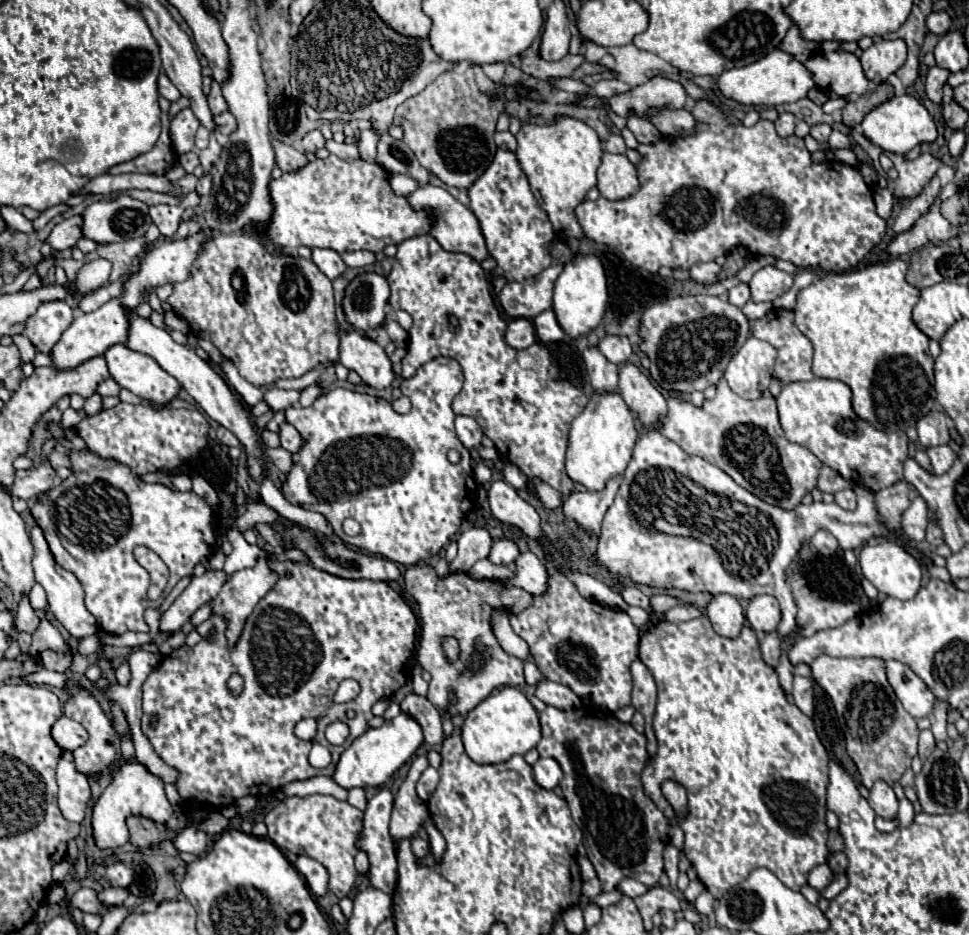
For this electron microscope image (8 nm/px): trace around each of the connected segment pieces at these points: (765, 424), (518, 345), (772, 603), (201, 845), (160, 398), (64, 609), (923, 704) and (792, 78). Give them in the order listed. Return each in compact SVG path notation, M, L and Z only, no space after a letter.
M724 379L718 383L718 395L714 399L704 399L702 407L692 405L680 393L670 393L668 413L660 419L658 431L678 443L688 455L704 457L746 491L782 509L794 509L800 499L816 487L822 467L814 453L784 439L774 397L758 397L754 401L742 399L732 393Z
M510 319L506 329L506 343L514 349L528 349L536 343L534 325L528 319Z
M756 595L746 607L746 619L756 633L770 633L780 623L780 607L772 595Z
M188 825L180 833L176 833L172 843L174 843L176 851L180 851L180 853L202 855L206 851L206 847L208 847L208 835L202 833L198 827Z
M112 345L104 353L104 357L108 361L108 369L110 369L112 379L120 387L130 389L140 399L146 399L156 411L164 409L168 403L172 403L174 399L178 399L178 393L180 393L182 385L172 375L168 375L152 357L148 357L144 353L138 353L138 351L132 351L132 349L126 349L124 345Z
M34 525L30 529L30 541L32 541L32 547L34 547L34 559L32 559L32 565L34 565L34 573L36 573L36 581L46 589L46 595L48 595L48 607L50 611L56 615L56 619L70 631L72 637L88 637L88 635L94 635L98 631L96 627L96 621L94 617L90 615L90 611L86 609L84 605L84 589L80 585L80 581L76 579L74 573L66 571L64 567L60 567L48 547L48 541L44 537L44 531Z
M886 661L884 665L886 665L888 681L896 691L898 699L902 701L904 709L916 719L928 717L932 713L936 697L926 687L926 683L908 665L900 661Z
M774 49L774 53L768 53L766 57L762 57L762 61L756 61L754 65L746 65L746 67L738 67L722 73L718 77L718 87L726 97L742 105L774 107L780 103L794 103L806 97L806 93L814 89L816 83L814 83L814 75L798 59L794 59L790 53L782 49Z

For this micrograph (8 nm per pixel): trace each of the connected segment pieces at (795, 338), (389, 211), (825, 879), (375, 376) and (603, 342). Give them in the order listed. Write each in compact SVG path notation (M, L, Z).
M772 309L764 319L758 319L752 323L752 335L756 339L768 341L776 351L776 365L774 365L774 379L780 381L780 385L788 385L794 381L812 381L812 345L810 341L798 331L798 327L794 325L794 313L786 311L786 309Z
M336 155L310 161L294 173L272 179L274 221L270 221L268 229L270 239L288 251L306 245L310 249L328 247L338 253L360 249L380 253L386 245L398 245L404 239L430 233L434 213L430 209L414 209L408 197L392 191L388 179L388 173L378 163L344 161Z
M816 865L810 873L808 873L808 885L822 891L830 881L832 881L832 871L828 865Z
M340 331L340 363L354 369L364 383L376 389L390 387L394 381L392 363L384 349L366 337L362 331Z
M604 335L598 341L598 347L602 349L604 357L608 361L612 361L614 365L620 365L624 361L630 359L632 355L632 345L628 341L628 337L618 337L618 335Z

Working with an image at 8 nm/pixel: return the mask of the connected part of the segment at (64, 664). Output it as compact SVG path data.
M46 649L40 653L40 661L46 669L50 671L58 671L58 673L66 673L72 665L72 655L66 655L66 653L58 653L58 651L52 651L52 649Z

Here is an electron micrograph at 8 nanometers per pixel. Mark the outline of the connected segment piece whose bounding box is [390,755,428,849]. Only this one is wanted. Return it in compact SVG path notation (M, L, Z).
M418 755L408 771L406 781L402 783L396 799L394 799L394 809L392 809L392 819L390 819L390 837L394 843L394 849L398 849L398 843L402 839L410 839L418 833L422 827L424 819L428 817L426 805L420 801L420 797L414 791L414 785L422 771L428 767L426 755Z

